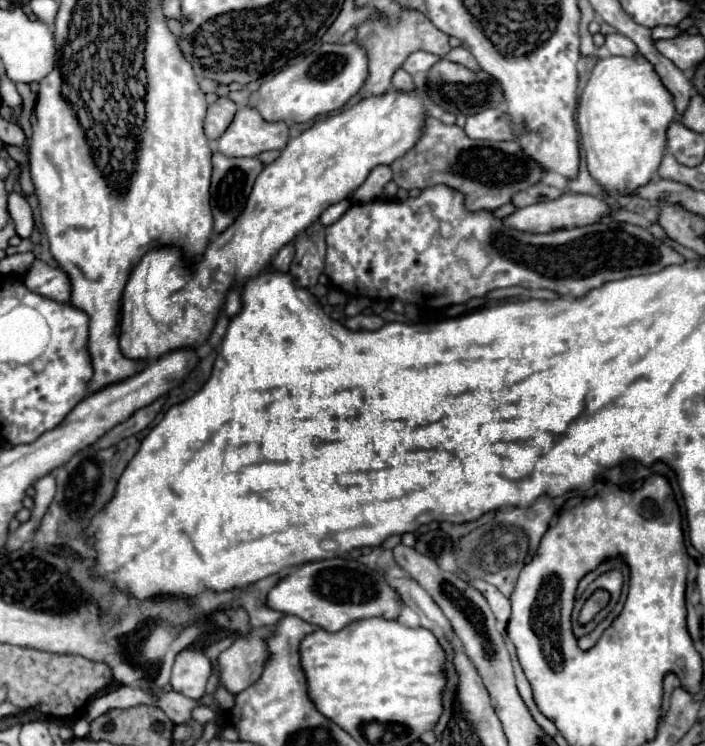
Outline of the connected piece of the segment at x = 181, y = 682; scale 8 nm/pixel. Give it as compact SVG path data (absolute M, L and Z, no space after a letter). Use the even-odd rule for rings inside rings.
M188 647L176 655L170 685L176 693L182 693L198 701L204 695L204 687L210 673L212 673L210 659L202 651Z

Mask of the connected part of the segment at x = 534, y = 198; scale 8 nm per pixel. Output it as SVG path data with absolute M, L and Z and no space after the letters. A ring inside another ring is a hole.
M536 183L516 195L512 195L512 205L514 207L526 207L526 205L534 205L534 203L540 203L540 201L550 201L550 199L556 199L560 197L562 191L556 189L556 187L550 187L550 185L542 185L542 183Z

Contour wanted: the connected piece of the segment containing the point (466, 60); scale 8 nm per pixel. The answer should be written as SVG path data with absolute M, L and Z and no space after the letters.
M464 47L452 49L446 57L448 57L450 61L454 61L454 63L460 63L460 65L472 69L472 71L478 71L478 69L480 69L480 67L478 67L478 61L476 61L476 59L472 57L472 53L470 53L468 49L464 49Z

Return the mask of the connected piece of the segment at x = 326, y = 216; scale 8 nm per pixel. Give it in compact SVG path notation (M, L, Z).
M340 201L340 203L334 203L334 205L330 205L322 215L320 215L320 223L322 225L332 225L334 221L338 221L344 213L346 213L346 209L350 207L350 201Z

